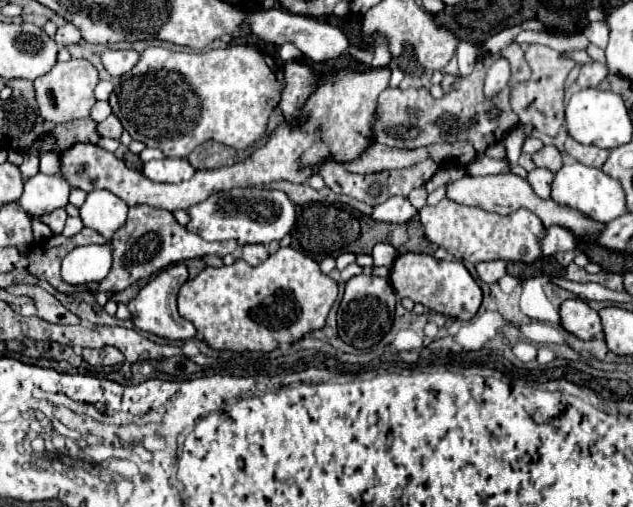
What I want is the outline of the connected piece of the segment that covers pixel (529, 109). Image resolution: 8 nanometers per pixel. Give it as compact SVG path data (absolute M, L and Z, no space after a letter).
M530 45L524 51L524 59L532 69L532 75L528 81L516 83L510 89L510 107L512 111L518 115L518 123L520 125L528 125L536 131L542 131L550 137L556 137L560 127L564 125L564 83L568 73L574 69L574 61L562 59L558 51L544 47L544 45Z

